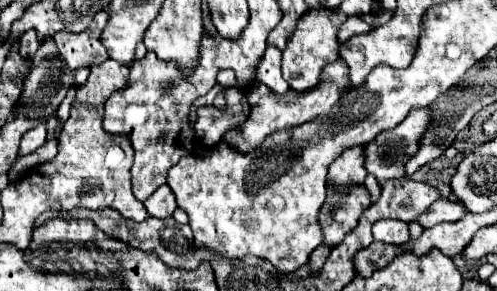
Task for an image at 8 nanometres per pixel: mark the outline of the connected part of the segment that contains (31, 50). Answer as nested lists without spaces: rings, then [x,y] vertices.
[[[26,31],[26,33],[20,37],[20,47],[18,47],[18,51],[20,51],[20,55],[22,55],[24,59],[34,59],[38,47],[40,47],[40,43],[38,43],[38,39],[36,39],[36,31]]]

